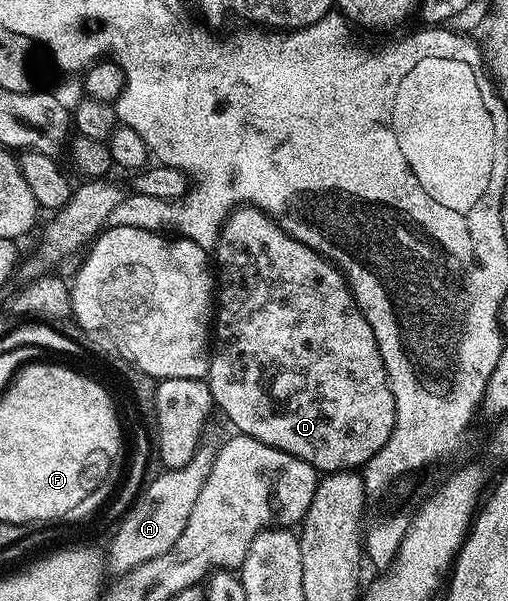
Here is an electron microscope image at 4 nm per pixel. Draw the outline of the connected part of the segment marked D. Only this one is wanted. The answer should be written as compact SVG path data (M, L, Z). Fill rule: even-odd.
M240 206L227 217L223 229L213 249L213 272L217 277L217 307L213 312L213 351L211 365L205 377L211 387L211 399L214 407L227 415L236 433L252 436L277 450L285 450L313 466L316 472L346 472L362 469L364 464L389 442L395 425L395 403L391 387L387 381L385 362L381 358L381 350L377 346L377 338L373 338L373 330L369 322L365 322L365 314L357 306L354 294L347 286L347 279L342 272L326 260L319 252L309 246L297 242L289 234L285 234L274 223L270 216L257 208Z

